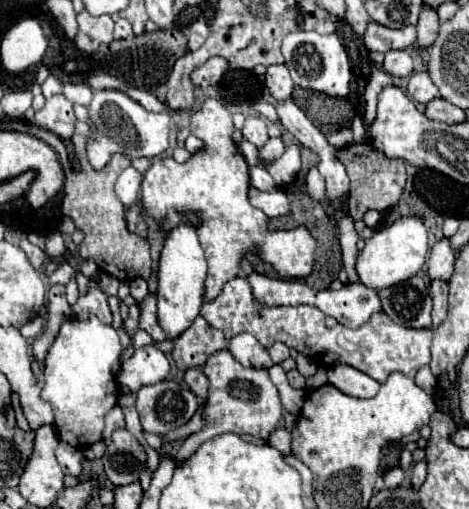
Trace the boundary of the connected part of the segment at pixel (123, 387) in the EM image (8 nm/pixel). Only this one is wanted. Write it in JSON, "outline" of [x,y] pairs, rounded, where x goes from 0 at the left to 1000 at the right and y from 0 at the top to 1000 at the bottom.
{"outline":[[[322,676],[292,684],[284,699],[258,715],[258,727],[249,735],[254,770],[258,774],[296,770],[296,762],[305,758],[352,747],[356,735],[360,735],[360,707],[339,684]]]}

